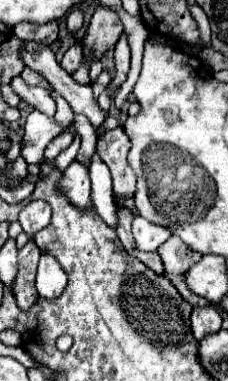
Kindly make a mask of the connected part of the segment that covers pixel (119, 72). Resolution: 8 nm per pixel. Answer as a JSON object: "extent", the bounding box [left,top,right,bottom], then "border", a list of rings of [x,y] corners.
{"extent":[107,33,131,91],"border":[[[122,33],[114,47],[113,62],[116,75],[110,84],[108,84],[107,89],[116,91],[126,80],[130,69],[130,59],[131,51],[128,44],[128,37],[126,37],[126,33]]]}

